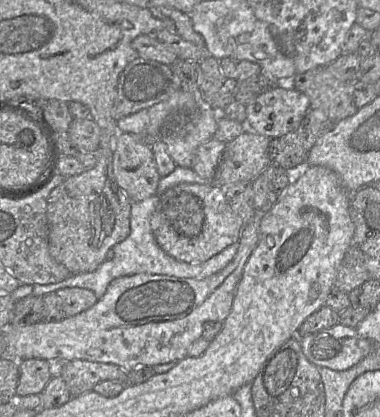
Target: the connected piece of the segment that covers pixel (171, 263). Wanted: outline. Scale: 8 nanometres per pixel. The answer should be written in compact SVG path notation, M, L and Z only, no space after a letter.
M176 166L176 168L165 177L161 177L158 183L157 192L142 201L132 202L130 214L130 234L122 242L113 247L114 258L105 260L96 270L84 274L72 274L67 279L53 284L33 285L33 294L43 296L48 293L54 293L60 289L67 287L78 287L89 289L94 292L98 299L105 294L109 284L116 278L130 276L140 273L154 275L169 275L178 278L204 279L214 275L224 269L235 257L238 251L238 242L230 245L217 255L211 257L202 263L187 263L174 259L166 254L157 244L151 229L151 217L159 202L159 196L168 188L181 183L191 184L208 184L213 183L212 180L205 180L196 174L191 168Z

